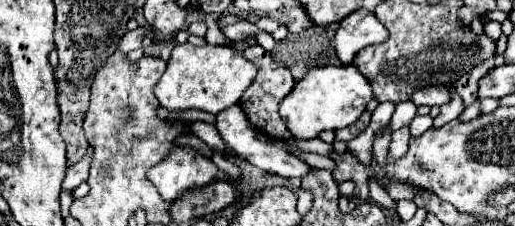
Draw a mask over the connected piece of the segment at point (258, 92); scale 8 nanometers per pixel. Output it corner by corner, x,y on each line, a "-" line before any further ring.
259,44
245,48
241,52
241,56
247,58
247,60
251,60
257,66
257,72
259,72
257,78
255,78
255,82
241,96
241,108
245,110
249,122
259,130
259,134
267,134
267,136
273,136
273,138
279,138
279,140
287,140
289,138
289,130
287,130
283,118
279,116
277,106
291,92
291,88
295,84
291,72
287,68
283,68
283,66
277,66
275,60
271,58
271,54
267,50
263,50

